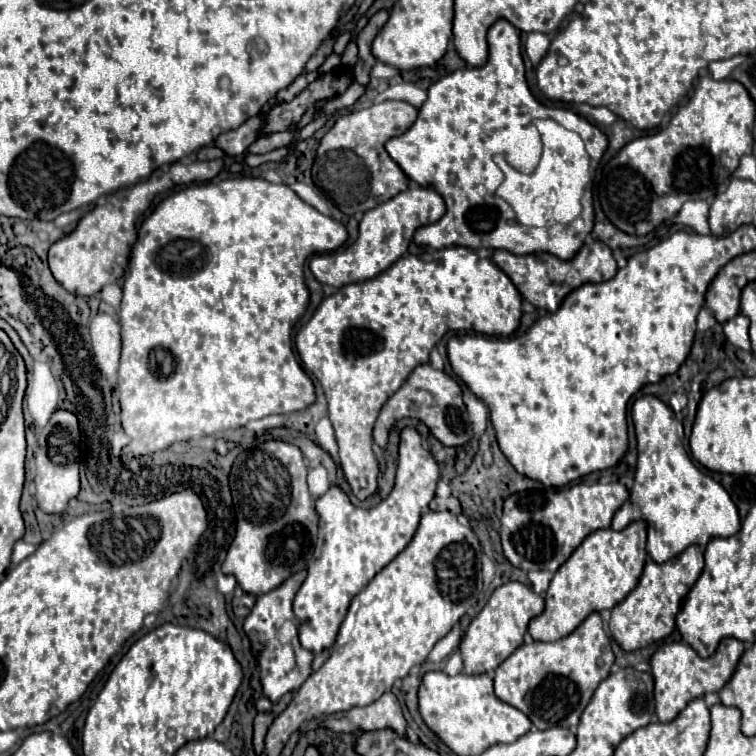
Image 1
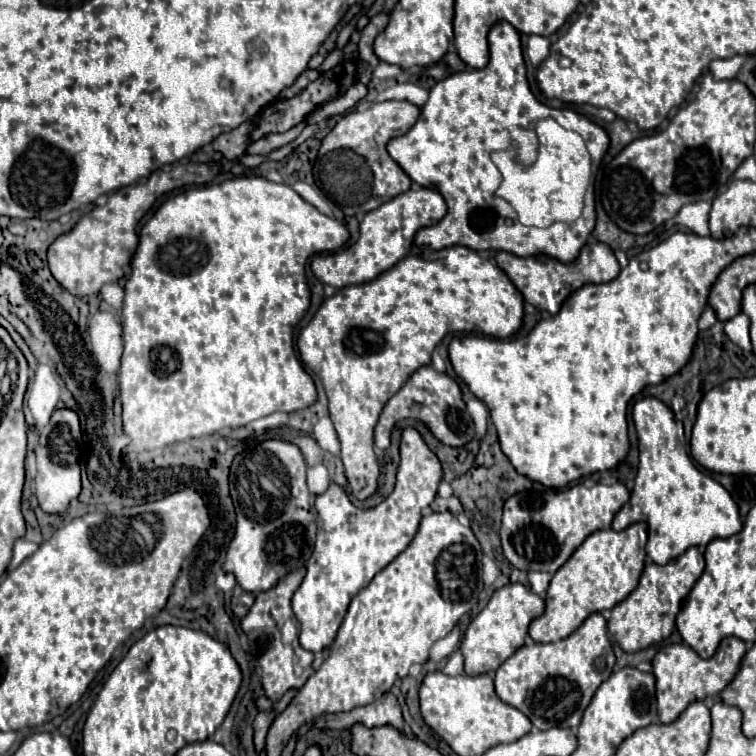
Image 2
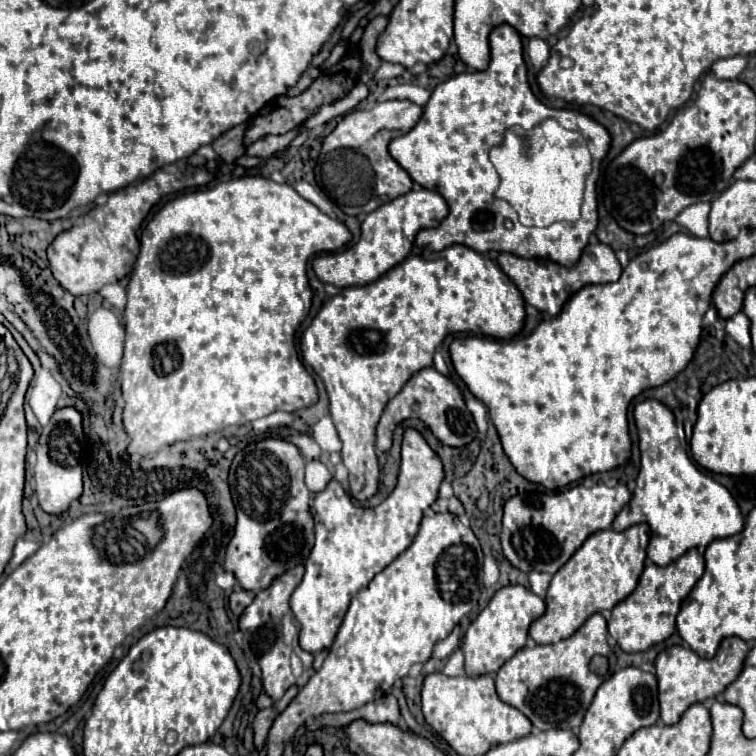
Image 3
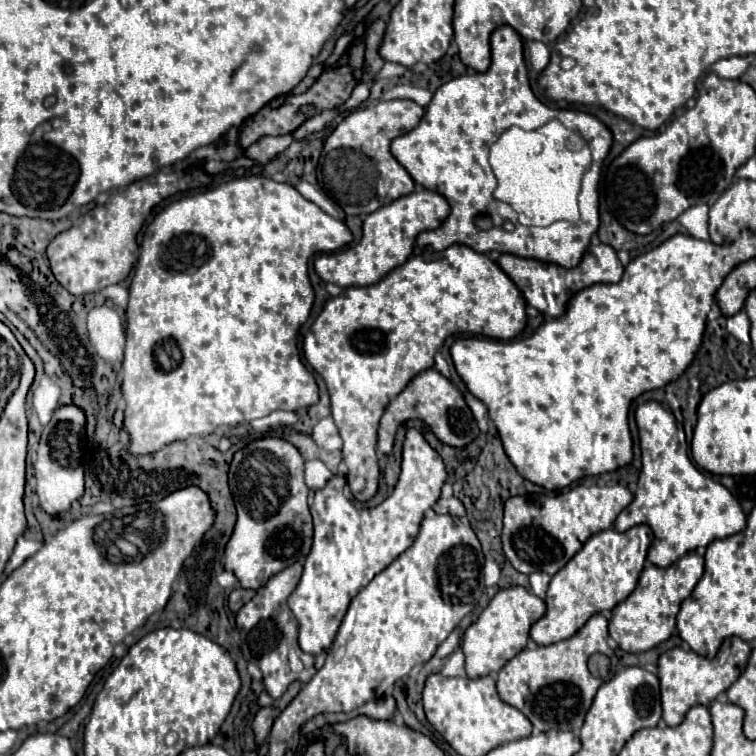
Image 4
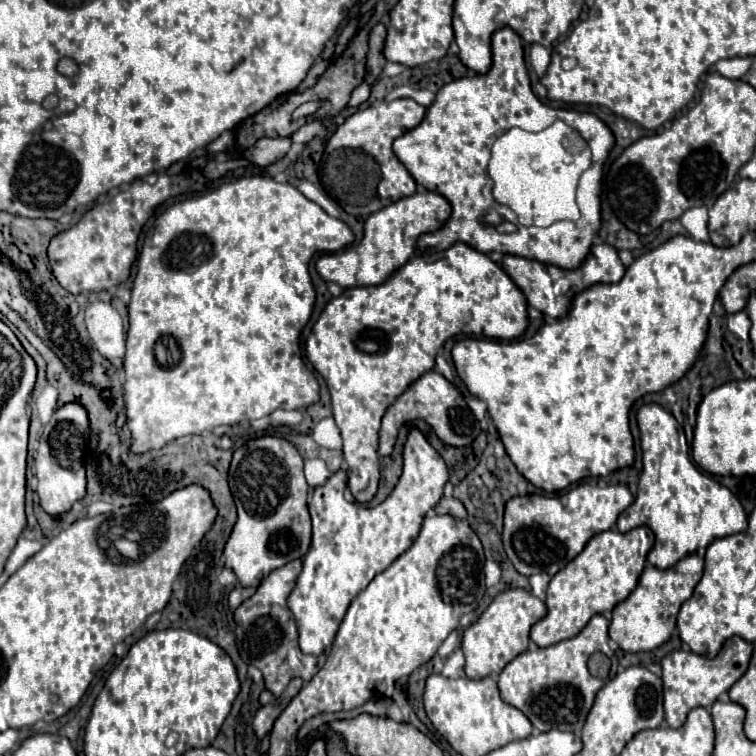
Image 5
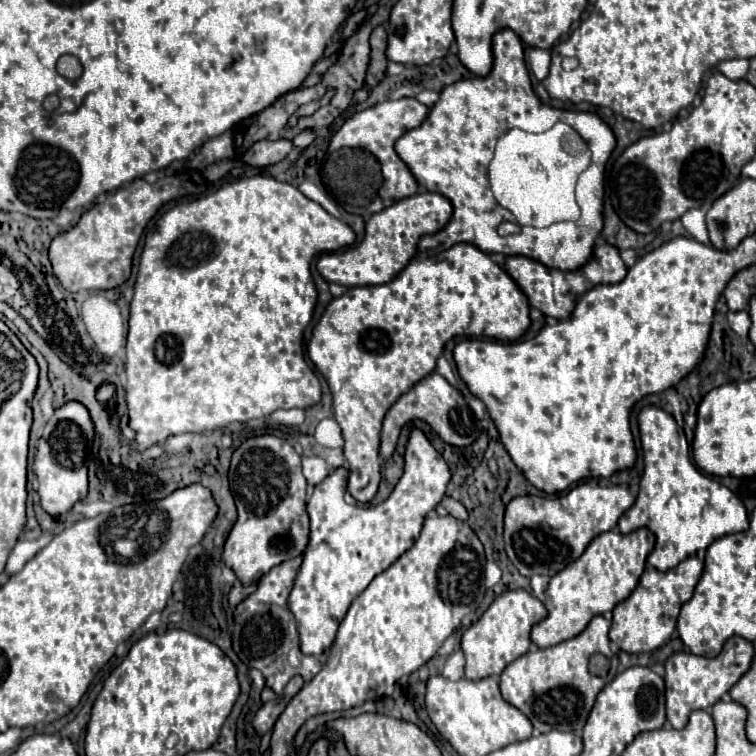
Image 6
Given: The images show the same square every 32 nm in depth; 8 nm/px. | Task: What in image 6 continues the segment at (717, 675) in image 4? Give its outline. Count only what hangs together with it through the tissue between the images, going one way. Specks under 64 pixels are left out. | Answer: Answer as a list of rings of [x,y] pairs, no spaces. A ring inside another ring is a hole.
[[[732,636],[726,642],[726,650],[722,650],[716,658],[704,658],[690,652],[676,652],[670,658],[664,660],[664,682],[666,682],[666,720],[672,724],[672,728],[684,728],[688,722],[688,716],[692,710],[708,710],[714,702],[722,698],[724,692],[728,692],[740,676],[750,668],[750,662],[754,658],[754,646],[752,642]],[[734,652],[734,658],[728,662],[726,654]]]

